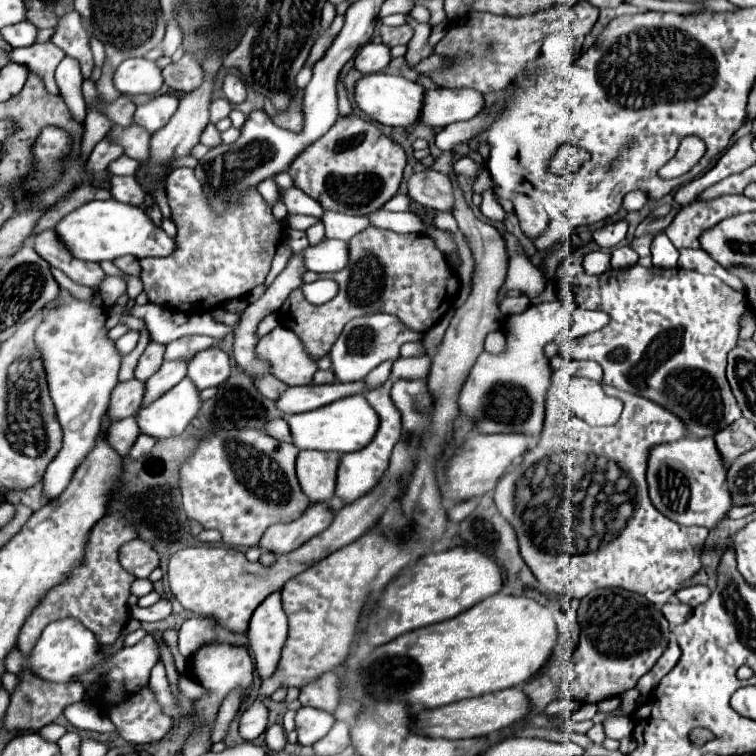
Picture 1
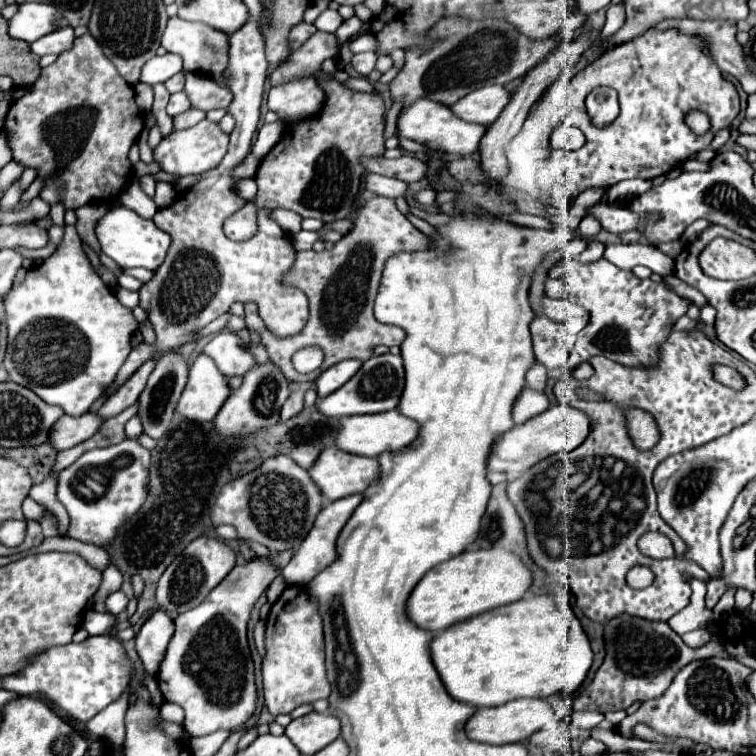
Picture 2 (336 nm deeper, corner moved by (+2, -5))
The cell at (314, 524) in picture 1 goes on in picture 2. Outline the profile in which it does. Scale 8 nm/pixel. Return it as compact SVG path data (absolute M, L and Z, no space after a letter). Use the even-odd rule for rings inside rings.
M268 554L234 566L200 606L174 620L176 632L160 664L158 686L166 702L184 708L184 730L188 736L208 736L216 730L234 732L242 728L256 710L258 692L254 684L254 662L246 640L246 624L260 594L280 574L272 558L274 554Z

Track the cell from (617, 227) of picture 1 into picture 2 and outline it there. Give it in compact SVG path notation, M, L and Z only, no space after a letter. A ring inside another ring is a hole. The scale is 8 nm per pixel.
M590 240L588 248L578 256L580 262L592 262L592 260L600 260L604 254L604 244L598 240Z

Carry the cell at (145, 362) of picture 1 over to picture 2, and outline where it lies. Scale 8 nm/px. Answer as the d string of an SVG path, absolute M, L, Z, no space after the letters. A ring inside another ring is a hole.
M154 360L144 362L144 364L106 400L106 404L98 410L98 414L104 416L104 418L112 418L112 416L120 414L124 408L132 406L132 404L140 398L140 392L146 388L146 382L148 382L150 372L154 370L154 364L156 364Z

